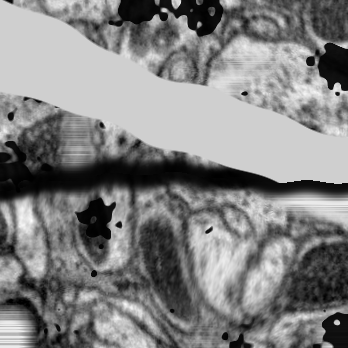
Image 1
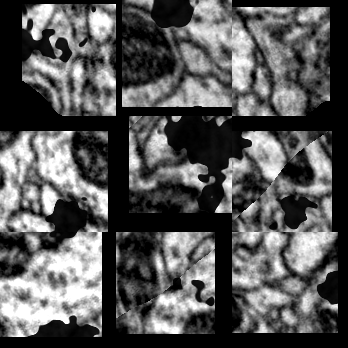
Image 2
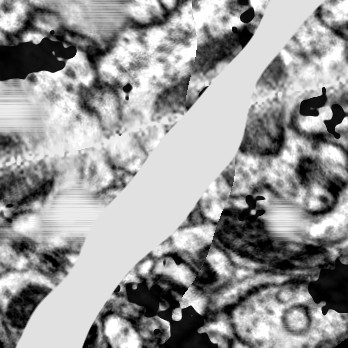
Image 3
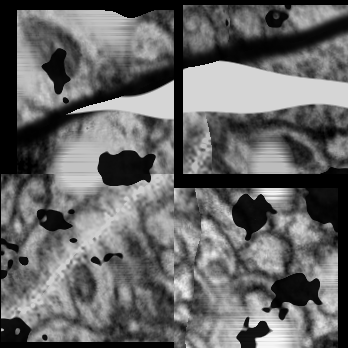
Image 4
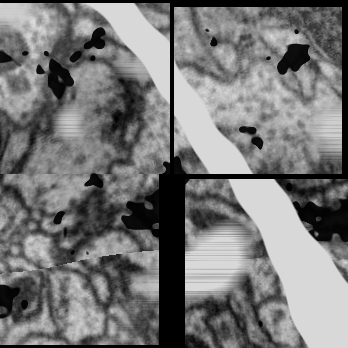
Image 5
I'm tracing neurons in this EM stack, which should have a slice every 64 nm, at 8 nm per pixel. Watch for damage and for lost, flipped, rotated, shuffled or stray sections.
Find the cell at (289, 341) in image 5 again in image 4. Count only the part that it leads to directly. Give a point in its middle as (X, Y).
(269, 254)

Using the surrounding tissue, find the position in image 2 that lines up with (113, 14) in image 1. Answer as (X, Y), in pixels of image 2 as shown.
(209, 80)

